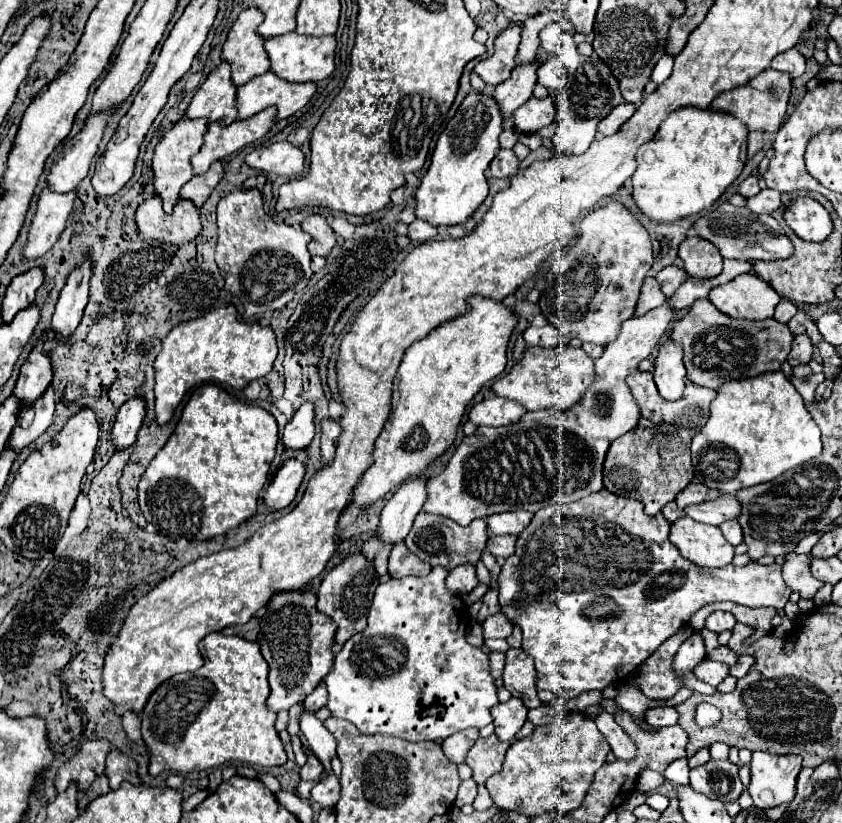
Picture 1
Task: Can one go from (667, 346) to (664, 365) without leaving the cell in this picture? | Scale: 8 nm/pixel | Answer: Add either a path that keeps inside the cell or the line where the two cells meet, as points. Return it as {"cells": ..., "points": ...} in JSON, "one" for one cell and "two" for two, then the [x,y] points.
{"cells":"one","points":[[663,356]]}

